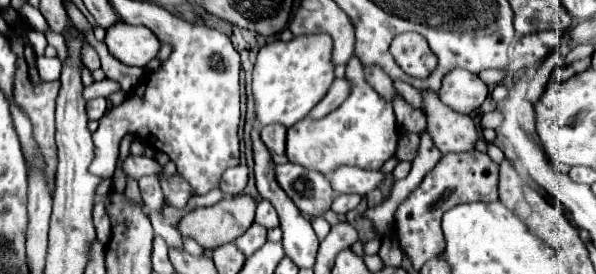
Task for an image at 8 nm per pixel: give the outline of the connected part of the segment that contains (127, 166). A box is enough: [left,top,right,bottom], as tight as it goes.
[122,155,160,179]

